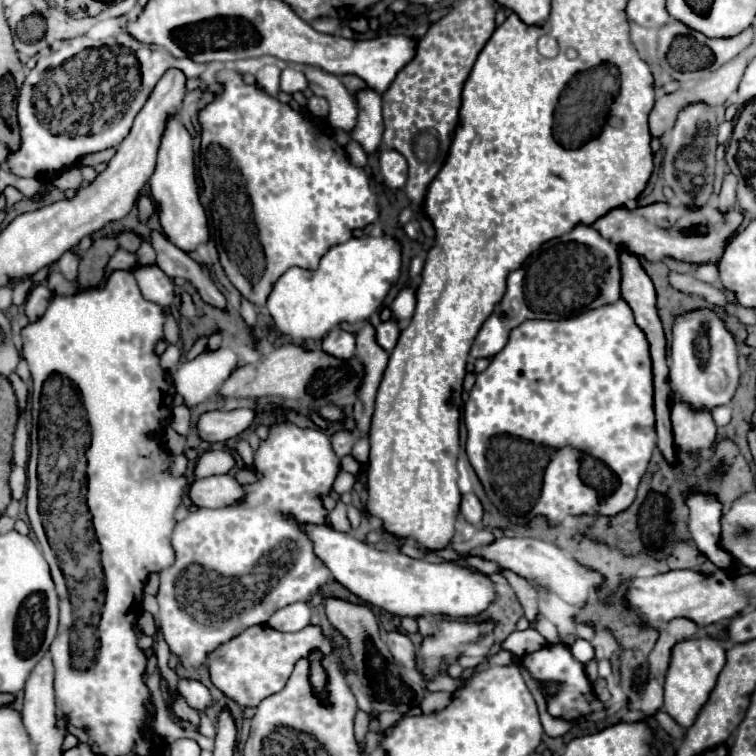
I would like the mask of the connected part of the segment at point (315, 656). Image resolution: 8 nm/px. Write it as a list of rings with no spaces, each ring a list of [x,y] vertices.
[[[311,652],[309,654],[309,660],[311,660],[311,684],[313,684],[313,690],[319,692],[323,696],[323,702],[325,702],[325,670],[321,668],[321,652]]]

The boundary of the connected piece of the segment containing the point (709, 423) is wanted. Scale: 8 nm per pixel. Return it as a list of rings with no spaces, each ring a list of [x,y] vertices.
[[[675,398],[671,404],[671,424],[675,444],[683,450],[705,450],[715,442],[717,426],[709,410],[691,410],[687,402]]]

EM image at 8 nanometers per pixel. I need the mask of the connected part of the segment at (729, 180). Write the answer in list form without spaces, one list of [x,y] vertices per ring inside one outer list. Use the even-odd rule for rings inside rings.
[[[727,172],[725,178],[723,178],[721,194],[719,194],[719,198],[717,198],[717,206],[719,206],[721,212],[731,210],[731,208],[737,206],[737,190],[735,190],[735,186],[737,186],[735,174],[733,174],[733,172]]]

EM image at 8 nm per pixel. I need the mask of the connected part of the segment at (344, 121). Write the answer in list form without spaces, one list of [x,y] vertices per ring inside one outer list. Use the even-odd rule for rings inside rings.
[[[305,66],[303,72],[309,80],[309,88],[313,90],[313,94],[327,98],[329,124],[333,128],[341,128],[343,132],[351,132],[357,124],[357,104],[343,82],[337,76],[327,74],[315,66]]]

